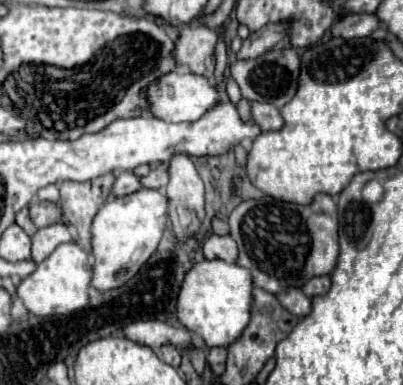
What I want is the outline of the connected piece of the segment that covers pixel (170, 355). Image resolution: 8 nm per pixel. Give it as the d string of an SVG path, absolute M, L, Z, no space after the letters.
M162 346L160 348L160 360L164 360L166 364L170 364L174 368L180 366L180 354L178 354L178 350L174 346Z

